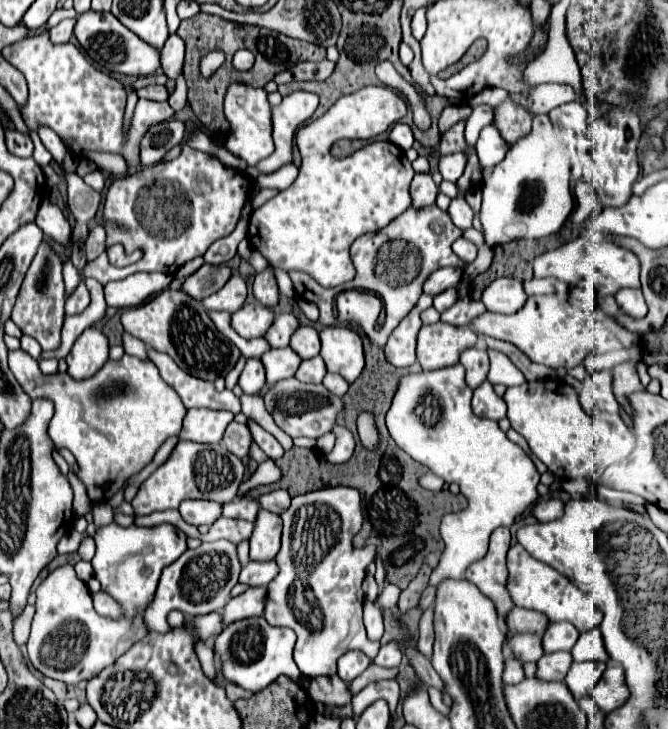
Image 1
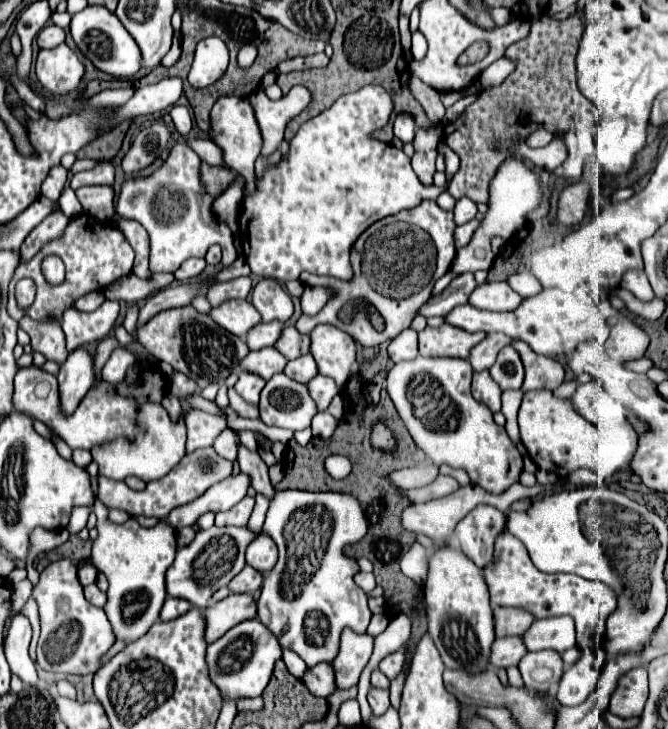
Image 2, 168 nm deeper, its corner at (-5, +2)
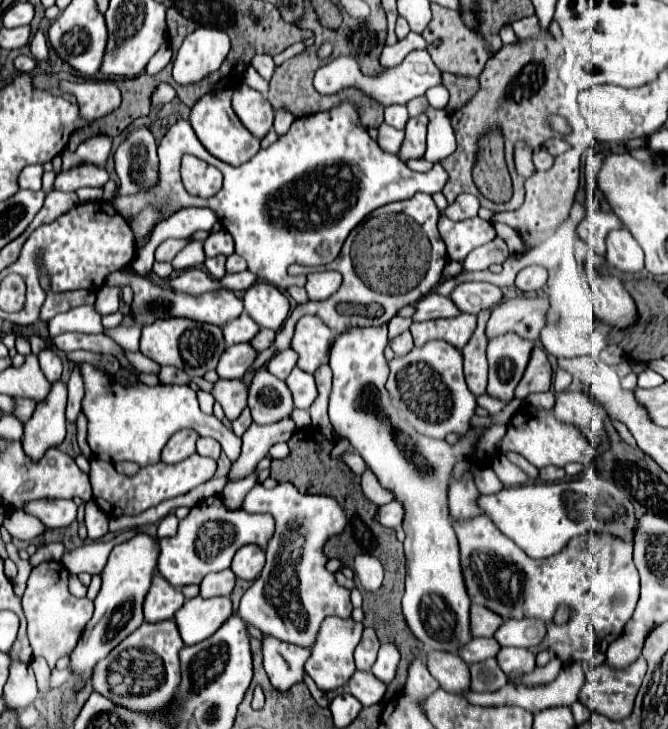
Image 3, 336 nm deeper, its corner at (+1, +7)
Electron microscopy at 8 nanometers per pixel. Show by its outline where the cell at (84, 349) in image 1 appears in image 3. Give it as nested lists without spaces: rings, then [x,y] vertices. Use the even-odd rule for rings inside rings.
[[[53,383],[45,401],[37,403],[33,417],[23,425],[23,451],[31,461],[39,461],[47,449],[59,447],[65,439],[67,385]]]

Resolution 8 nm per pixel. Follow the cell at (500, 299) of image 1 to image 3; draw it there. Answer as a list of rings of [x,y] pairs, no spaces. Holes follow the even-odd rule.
[[[465,281],[459,283],[451,291],[451,301],[457,305],[461,313],[473,313],[477,315],[483,309],[491,309],[497,305],[503,297],[501,289],[491,283],[481,283],[481,281]]]

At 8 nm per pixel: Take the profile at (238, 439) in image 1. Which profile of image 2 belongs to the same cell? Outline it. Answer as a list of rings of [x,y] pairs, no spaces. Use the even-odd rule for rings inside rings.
[[[225,428],[225,430],[217,436],[213,448],[215,448],[217,454],[221,454],[223,458],[235,462],[235,458],[237,458],[237,448],[239,448],[239,432],[237,432],[237,430],[231,430],[231,428]]]

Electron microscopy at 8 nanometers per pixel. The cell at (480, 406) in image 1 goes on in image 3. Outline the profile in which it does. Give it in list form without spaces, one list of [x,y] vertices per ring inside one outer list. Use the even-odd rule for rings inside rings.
[[[489,309],[477,313],[477,329],[469,343],[463,347],[465,359],[465,379],[473,395],[483,395],[487,389],[487,337],[485,337],[485,321],[489,321]]]

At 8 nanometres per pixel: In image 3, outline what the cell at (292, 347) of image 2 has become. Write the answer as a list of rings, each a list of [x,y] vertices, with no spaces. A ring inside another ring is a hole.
[[[261,329],[261,331],[253,337],[251,347],[253,347],[255,351],[263,351],[263,349],[267,349],[267,347],[273,343],[273,339],[275,339],[275,331],[271,331],[271,329]]]

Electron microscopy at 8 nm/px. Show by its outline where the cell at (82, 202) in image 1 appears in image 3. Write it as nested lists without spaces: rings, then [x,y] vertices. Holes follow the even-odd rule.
[[[81,163],[65,173],[59,173],[55,177],[53,189],[57,191],[77,191],[81,187],[103,187],[107,183],[109,175],[105,167],[91,165],[91,163]]]

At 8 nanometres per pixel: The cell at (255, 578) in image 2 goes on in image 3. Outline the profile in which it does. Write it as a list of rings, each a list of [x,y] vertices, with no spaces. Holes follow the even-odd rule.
[[[225,569],[225,571],[219,571],[219,573],[209,573],[201,585],[199,585],[199,597],[203,599],[209,599],[209,597],[217,597],[217,595],[225,595],[229,597],[231,591],[233,591],[233,585],[235,585],[235,575],[231,569]]]

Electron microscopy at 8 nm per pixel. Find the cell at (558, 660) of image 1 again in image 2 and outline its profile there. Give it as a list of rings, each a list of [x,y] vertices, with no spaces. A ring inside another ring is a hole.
[[[541,650],[541,652],[525,654],[523,660],[519,662],[519,670],[527,688],[553,692],[559,684],[559,678],[563,676],[565,662],[559,652]]]

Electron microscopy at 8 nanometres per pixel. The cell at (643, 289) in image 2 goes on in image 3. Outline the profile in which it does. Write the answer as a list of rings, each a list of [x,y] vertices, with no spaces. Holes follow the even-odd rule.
[[[615,229],[607,233],[607,261],[623,273],[639,273],[643,269],[643,249],[637,245],[629,229]]]

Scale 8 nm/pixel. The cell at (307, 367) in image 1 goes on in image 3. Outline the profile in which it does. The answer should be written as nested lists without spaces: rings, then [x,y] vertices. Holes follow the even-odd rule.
[[[293,349],[287,351],[279,351],[275,353],[269,363],[267,363],[267,371],[273,373],[277,379],[287,379],[287,375],[291,373],[291,369],[297,365],[297,353]]]

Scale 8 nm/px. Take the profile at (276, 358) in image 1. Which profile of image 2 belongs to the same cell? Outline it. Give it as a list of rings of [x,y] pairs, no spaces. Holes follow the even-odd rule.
[[[263,348],[263,350],[253,350],[247,354],[247,358],[241,362],[241,370],[259,374],[261,378],[269,380],[273,374],[283,372],[287,366],[287,358],[279,354],[275,348]]]

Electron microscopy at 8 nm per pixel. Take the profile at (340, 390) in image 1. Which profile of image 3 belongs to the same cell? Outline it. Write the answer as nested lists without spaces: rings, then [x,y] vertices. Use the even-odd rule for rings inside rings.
[[[295,367],[285,383],[289,385],[289,391],[293,393],[295,409],[309,409],[309,405],[317,397],[317,387],[315,387],[313,375],[309,375],[309,373],[301,371],[299,367]]]

